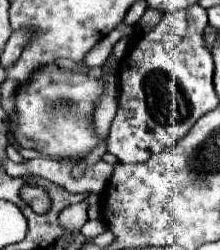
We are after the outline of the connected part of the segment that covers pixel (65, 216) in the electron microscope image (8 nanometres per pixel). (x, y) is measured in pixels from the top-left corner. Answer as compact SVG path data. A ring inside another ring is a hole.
M79 202L79 204L73 204L71 208L65 208L65 212L61 212L61 222L67 228L81 230L81 226L87 222L87 204Z

